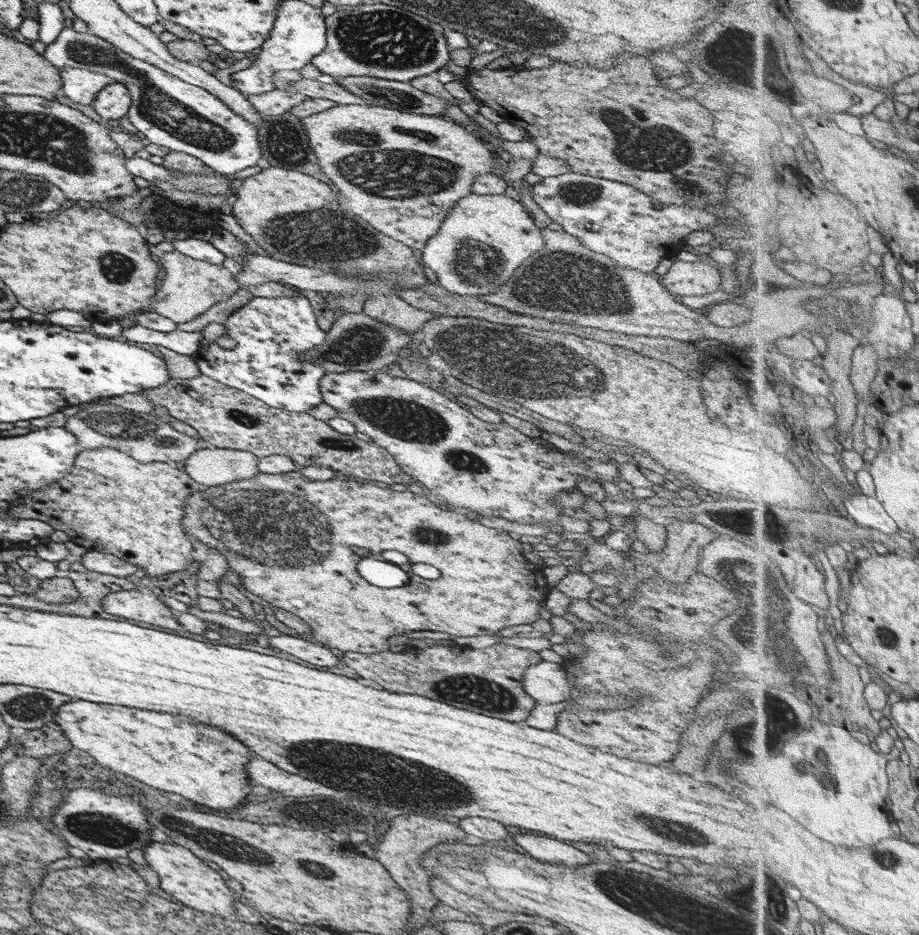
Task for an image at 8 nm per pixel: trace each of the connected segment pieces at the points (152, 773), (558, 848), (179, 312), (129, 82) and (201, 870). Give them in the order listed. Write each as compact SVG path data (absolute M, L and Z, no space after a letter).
M74 699L57 707L53 721L72 746L87 752L104 770L120 772L146 786L179 794L198 805L223 811L236 806L252 790L244 766L255 754L242 742L231 738L230 734L223 734L223 730L219 732L219 728L197 724L187 716Z
M516 831L514 842L521 846L529 856L543 862L568 867L592 863L591 858L585 853L553 837L522 834Z
M173 249L170 252L161 252L161 257L157 259L161 268L161 275L157 281L156 291L149 302L147 310L156 312L165 318L181 324L197 318L205 310L211 308L215 303L227 300L238 288L237 283L232 278L232 274L223 265L209 264L205 261L198 261Z
M64 27L57 38L45 46L41 56L58 70L62 67L78 67L119 81L127 88L131 99L126 112L129 122L151 144L190 155L203 162L211 171L229 177L255 166L261 158L256 127L231 112L213 94L182 82L176 76L158 70L143 60L135 60L97 36L91 36L87 32L79 34L73 32L72 28Z
M151 841L141 849L146 865L156 874L159 888L164 893L199 912L234 919L232 904L235 900L231 895L233 892L215 870L207 867L203 860L197 858L188 848L177 843Z

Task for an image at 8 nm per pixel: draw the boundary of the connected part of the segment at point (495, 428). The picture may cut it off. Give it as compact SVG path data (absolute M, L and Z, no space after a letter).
M371 369L365 372L359 371L347 371L342 373L324 373L324 375L319 379L318 382L318 391L321 395L322 402L325 404L331 405L331 408L335 408L339 416L345 420L348 420L354 427L357 432L369 436L371 440L379 445L381 448L385 449L392 457L394 457L395 462L403 469L405 474L408 474L411 478L412 486L421 485L430 490L433 497L441 504L458 510L461 512L472 512L482 517L496 517L499 519L507 520L508 522L514 523L523 523L527 525L537 524L540 521L552 522L559 524L560 515L562 514L562 509L559 506L554 504L555 494L565 490L565 488L571 488L575 486L575 480L577 476L583 476L583 478L589 478L589 480L594 480L601 483L604 487L607 487L607 484L618 484L621 485L623 478L621 474L618 473L618 466L615 466L615 462L610 462L610 458L606 458L605 455L598 453L599 457L597 460L585 460L585 464L575 464L573 458L569 454L561 454L561 450L557 450L556 446L552 446L553 449L548 449L533 443L533 440L522 433L519 433L516 429L509 427L507 423L498 423L498 424L487 424L487 422L481 422L477 420L475 416L471 416L471 413L465 412L463 406L457 406L455 401L447 400L444 395L438 393L436 389L432 389L427 385L418 383L414 377L404 377L399 378L391 376L386 373L375 372L375 369Z

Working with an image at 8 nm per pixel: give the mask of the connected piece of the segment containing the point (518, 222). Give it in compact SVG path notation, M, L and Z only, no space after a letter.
M511 191L502 194L469 193L448 212L435 234L421 251L422 262L445 290L453 294L477 297L495 292L507 282L513 271L544 246L541 231Z

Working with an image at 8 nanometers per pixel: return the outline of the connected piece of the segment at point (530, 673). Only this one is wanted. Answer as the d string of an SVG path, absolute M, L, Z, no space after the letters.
M540 660L526 666L522 687L536 704L561 704L571 698L563 665L559 663Z

